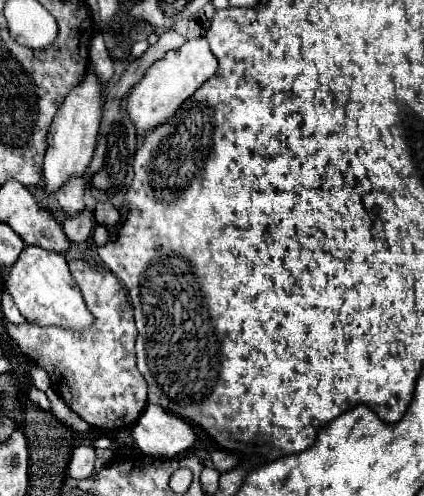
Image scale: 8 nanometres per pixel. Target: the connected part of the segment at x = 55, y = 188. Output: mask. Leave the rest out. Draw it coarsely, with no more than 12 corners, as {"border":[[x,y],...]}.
{"border":[[93,70],[49,126],[43,192],[85,174],[101,122]]}

